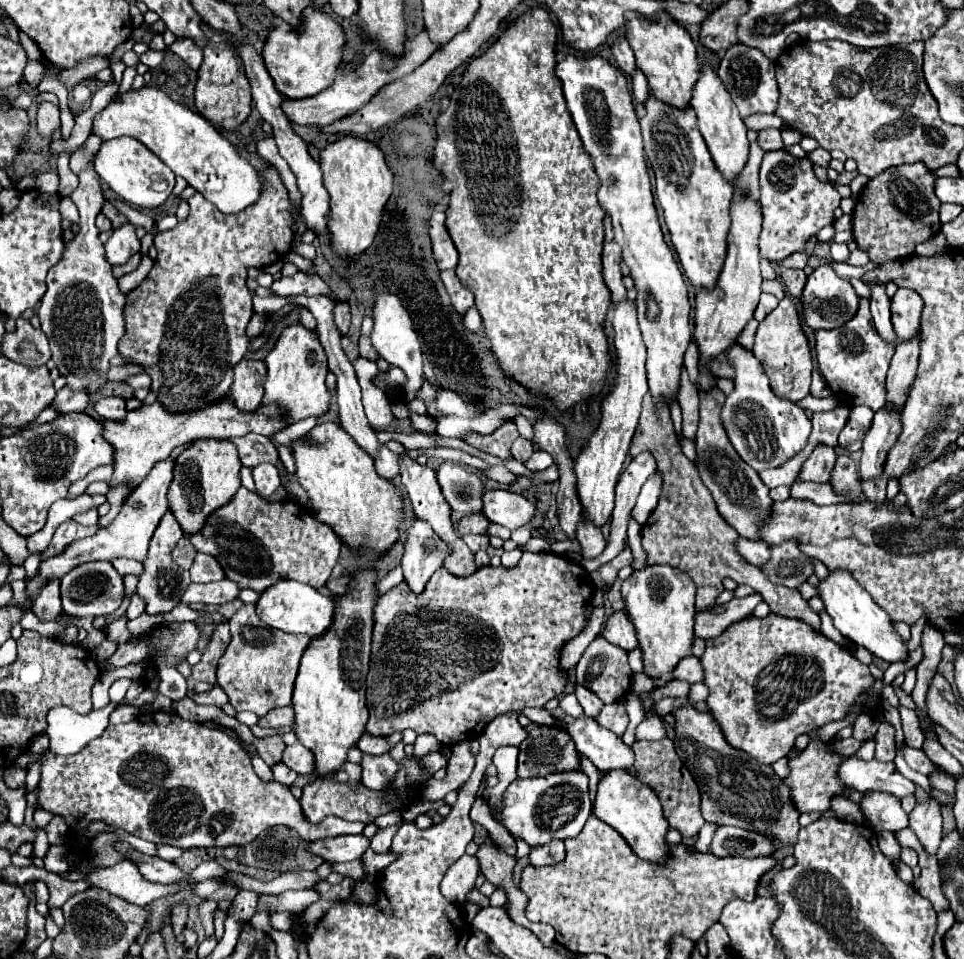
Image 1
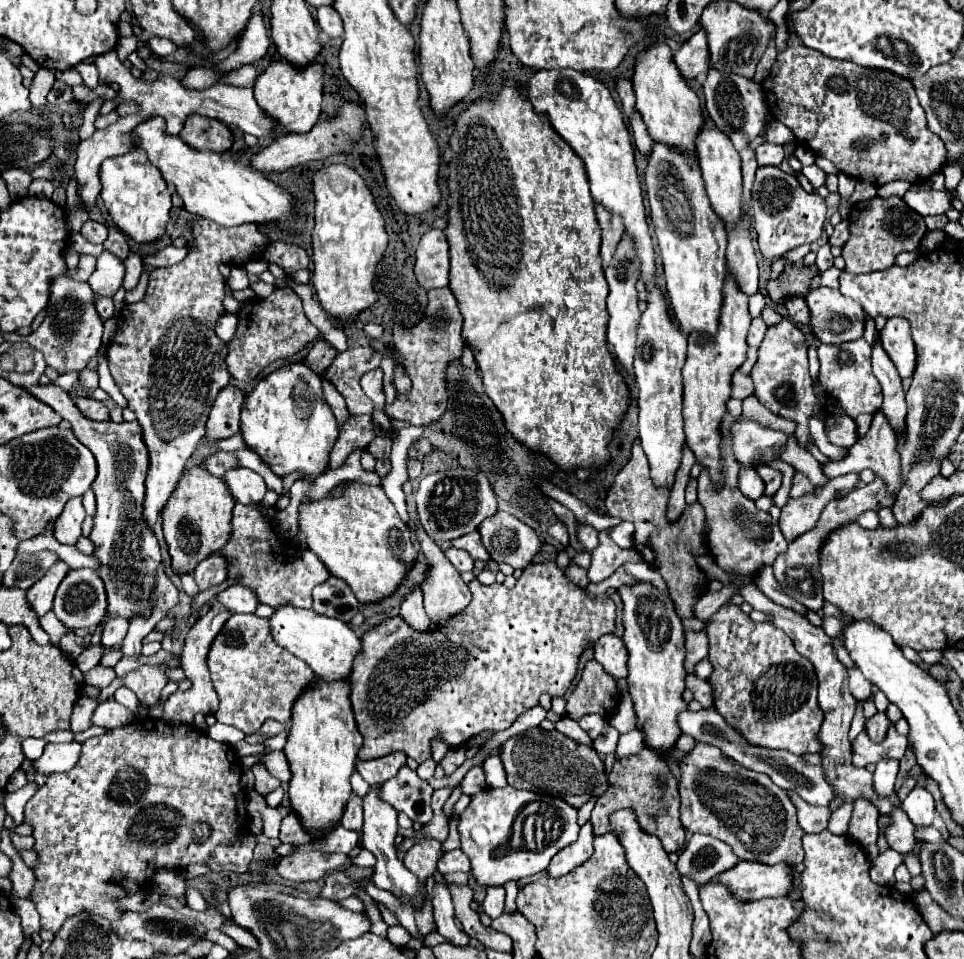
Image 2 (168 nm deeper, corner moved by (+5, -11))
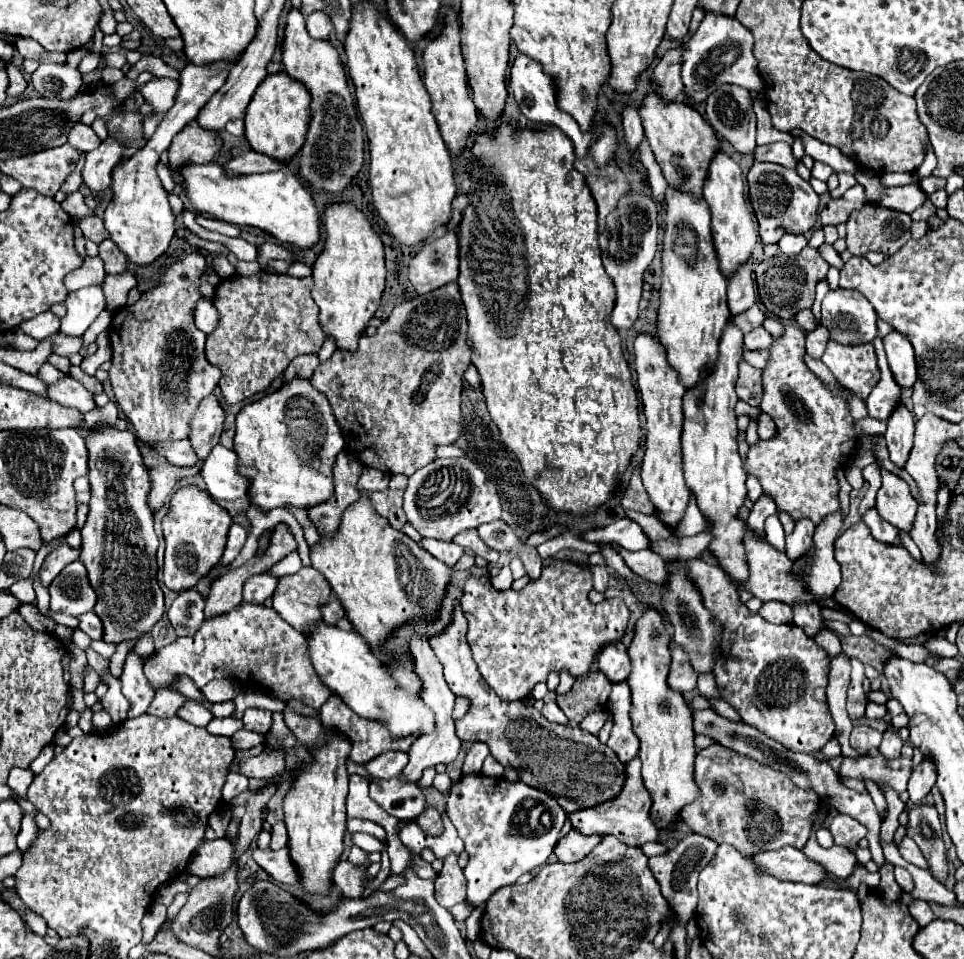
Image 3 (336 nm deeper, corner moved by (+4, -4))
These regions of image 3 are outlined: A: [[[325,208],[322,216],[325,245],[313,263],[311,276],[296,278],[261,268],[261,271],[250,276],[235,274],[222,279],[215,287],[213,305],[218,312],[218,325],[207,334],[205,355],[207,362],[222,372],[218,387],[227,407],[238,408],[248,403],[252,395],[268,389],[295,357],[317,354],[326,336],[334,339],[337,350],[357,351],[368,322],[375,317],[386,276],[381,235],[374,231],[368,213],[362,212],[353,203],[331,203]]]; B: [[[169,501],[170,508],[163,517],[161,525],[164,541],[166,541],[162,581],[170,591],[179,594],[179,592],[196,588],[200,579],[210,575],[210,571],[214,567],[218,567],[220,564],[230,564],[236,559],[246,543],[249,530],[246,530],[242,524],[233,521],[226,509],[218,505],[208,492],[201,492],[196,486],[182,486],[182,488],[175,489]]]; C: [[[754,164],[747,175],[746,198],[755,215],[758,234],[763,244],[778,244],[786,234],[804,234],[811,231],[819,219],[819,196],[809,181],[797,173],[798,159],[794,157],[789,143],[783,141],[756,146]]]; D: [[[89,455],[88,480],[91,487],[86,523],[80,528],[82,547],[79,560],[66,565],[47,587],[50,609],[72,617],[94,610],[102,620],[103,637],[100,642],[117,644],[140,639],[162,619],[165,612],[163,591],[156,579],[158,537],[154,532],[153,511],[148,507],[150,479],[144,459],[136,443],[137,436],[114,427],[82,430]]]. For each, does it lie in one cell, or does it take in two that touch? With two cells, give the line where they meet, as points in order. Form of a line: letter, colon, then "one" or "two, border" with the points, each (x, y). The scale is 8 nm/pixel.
A: two, border (311, 276), (310, 295), (318, 309), (317, 321), (321, 330), (327, 335)
B: two, border (232, 520), (226, 532), (221, 563)
C: two, border (754, 160), (773, 162), (788, 168), (795, 168)
D: two, border (79, 559), (85, 568), (89, 584), (96, 595), (93, 609)

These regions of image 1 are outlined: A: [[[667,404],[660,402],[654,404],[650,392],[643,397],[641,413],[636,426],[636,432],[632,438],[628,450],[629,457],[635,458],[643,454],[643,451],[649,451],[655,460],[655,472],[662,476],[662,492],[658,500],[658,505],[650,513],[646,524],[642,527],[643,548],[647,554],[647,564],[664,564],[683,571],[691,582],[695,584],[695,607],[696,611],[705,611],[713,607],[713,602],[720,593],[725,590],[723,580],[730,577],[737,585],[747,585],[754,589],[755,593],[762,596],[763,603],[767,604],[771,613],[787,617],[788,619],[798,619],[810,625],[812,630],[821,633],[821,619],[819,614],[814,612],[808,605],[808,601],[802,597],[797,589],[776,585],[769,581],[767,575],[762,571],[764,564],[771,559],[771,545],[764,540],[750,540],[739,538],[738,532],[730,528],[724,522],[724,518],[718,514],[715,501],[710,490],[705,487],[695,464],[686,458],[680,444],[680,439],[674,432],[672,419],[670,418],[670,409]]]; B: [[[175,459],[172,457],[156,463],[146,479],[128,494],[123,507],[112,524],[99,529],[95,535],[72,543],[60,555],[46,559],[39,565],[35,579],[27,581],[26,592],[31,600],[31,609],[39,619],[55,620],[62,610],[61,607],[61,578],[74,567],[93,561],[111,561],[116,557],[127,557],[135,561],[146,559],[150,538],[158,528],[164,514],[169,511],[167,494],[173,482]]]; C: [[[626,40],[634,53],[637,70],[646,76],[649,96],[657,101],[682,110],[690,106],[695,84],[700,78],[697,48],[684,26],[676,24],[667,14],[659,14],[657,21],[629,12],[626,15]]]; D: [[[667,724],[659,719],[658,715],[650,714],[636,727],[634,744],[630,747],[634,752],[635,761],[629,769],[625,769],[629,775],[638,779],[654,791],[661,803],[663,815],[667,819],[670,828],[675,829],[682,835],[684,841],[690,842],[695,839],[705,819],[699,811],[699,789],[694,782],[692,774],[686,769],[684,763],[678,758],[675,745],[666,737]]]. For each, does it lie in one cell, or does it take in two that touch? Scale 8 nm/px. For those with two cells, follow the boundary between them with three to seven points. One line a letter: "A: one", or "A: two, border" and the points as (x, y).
A: two, border (738, 537), (735, 543), (736, 549), (751, 564), (761, 568)
B: two, border (60, 578), (51, 577), (39, 589), (32, 600)
C: one
D: two, border (665, 737), (663, 736), (656, 740), (636, 740)

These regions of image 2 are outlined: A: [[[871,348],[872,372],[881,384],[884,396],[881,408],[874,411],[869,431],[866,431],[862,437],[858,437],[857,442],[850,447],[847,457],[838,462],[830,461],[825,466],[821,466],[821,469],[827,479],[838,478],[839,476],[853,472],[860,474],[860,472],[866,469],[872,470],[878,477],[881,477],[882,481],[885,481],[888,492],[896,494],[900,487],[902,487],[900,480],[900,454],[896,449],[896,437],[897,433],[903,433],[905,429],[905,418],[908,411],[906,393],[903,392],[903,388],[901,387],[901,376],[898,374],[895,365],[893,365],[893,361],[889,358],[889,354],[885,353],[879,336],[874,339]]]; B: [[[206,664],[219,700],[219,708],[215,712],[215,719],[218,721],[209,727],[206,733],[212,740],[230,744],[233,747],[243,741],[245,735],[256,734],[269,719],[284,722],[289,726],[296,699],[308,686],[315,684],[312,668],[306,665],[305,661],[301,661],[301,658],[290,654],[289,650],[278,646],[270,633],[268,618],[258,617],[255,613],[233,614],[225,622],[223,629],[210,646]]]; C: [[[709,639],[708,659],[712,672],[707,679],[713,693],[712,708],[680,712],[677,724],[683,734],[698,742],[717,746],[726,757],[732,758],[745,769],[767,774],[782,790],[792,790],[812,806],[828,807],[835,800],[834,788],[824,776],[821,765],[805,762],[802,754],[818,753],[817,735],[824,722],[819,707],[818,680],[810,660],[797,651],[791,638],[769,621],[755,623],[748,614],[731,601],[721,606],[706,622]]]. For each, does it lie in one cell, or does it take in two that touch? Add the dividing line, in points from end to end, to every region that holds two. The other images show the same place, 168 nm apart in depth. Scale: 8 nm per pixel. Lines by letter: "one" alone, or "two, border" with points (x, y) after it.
A: two, border (880, 408), (889, 425), (897, 432)
B: two, border (218, 722), (227, 723), (240, 729), (245, 734)
C: two, border (712, 708), (747, 741), (763, 747), (786, 749), (801, 756)

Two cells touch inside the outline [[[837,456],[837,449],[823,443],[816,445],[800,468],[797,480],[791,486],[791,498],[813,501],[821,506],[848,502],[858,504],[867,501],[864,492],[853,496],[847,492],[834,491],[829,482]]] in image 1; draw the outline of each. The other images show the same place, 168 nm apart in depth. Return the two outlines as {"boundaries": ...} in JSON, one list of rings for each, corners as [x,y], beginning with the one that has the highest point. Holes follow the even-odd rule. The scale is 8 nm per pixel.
{"boundaries":[[[[820,443],[806,458],[797,475],[799,482],[827,483],[831,481],[838,456],[837,449]]],[[[799,482],[791,486],[791,498],[813,501],[816,505],[826,506],[839,503],[852,502],[854,504],[867,501],[864,492],[853,496],[847,492],[835,492],[832,485],[827,483]]]]}

